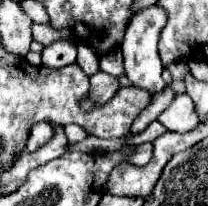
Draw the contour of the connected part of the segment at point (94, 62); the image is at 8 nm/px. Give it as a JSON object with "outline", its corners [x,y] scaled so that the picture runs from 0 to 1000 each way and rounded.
{"outline":[[[375,199],[375,306],[385,306],[385,325],[394,325],[394,345],[413,354],[413,364],[452,364],[462,345],[471,345],[471,267],[462,267],[462,248],[442,248],[452,228],[433,218],[423,228],[423,209],[394,209],[394,199]]]}

